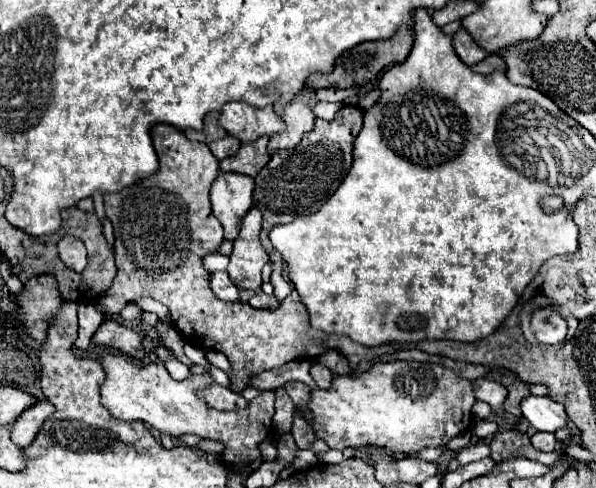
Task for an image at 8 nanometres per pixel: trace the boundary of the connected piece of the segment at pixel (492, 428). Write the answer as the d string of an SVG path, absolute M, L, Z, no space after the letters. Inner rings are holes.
M477 421L473 433L475 433L479 439L493 437L493 435L497 433L497 423L493 423L493 421Z

